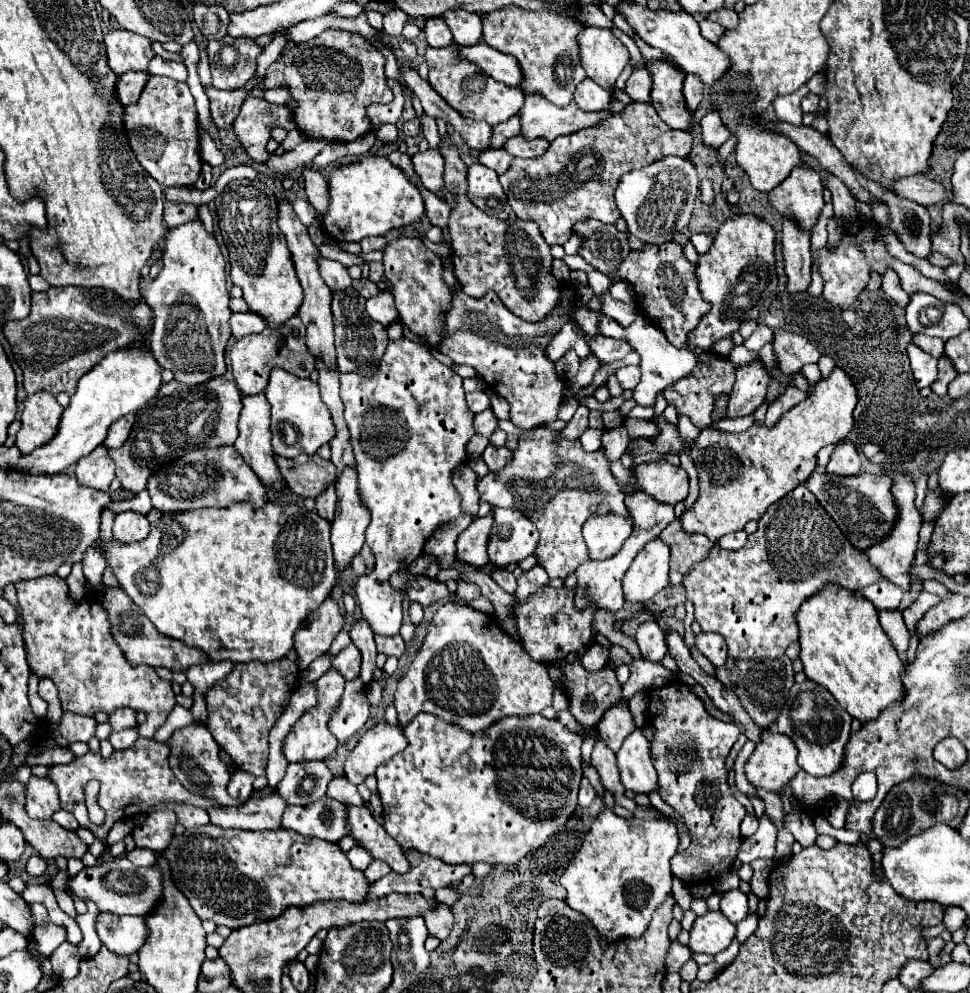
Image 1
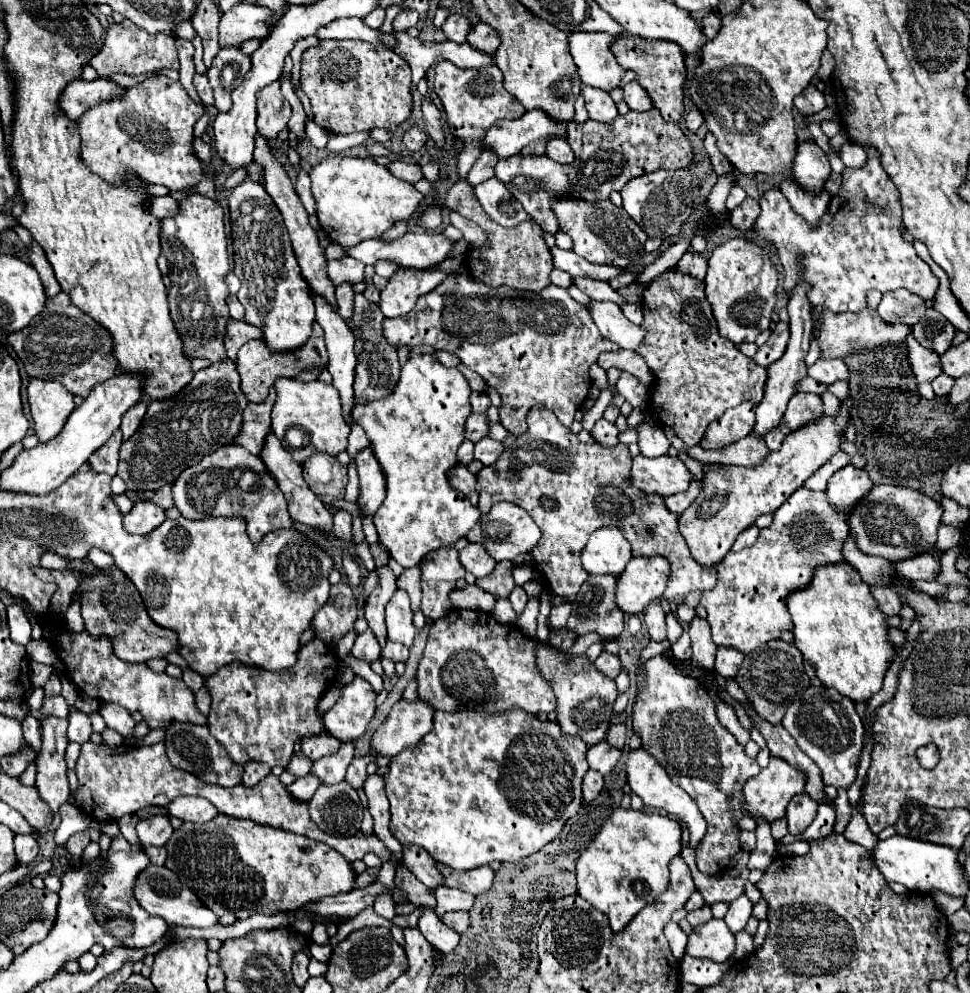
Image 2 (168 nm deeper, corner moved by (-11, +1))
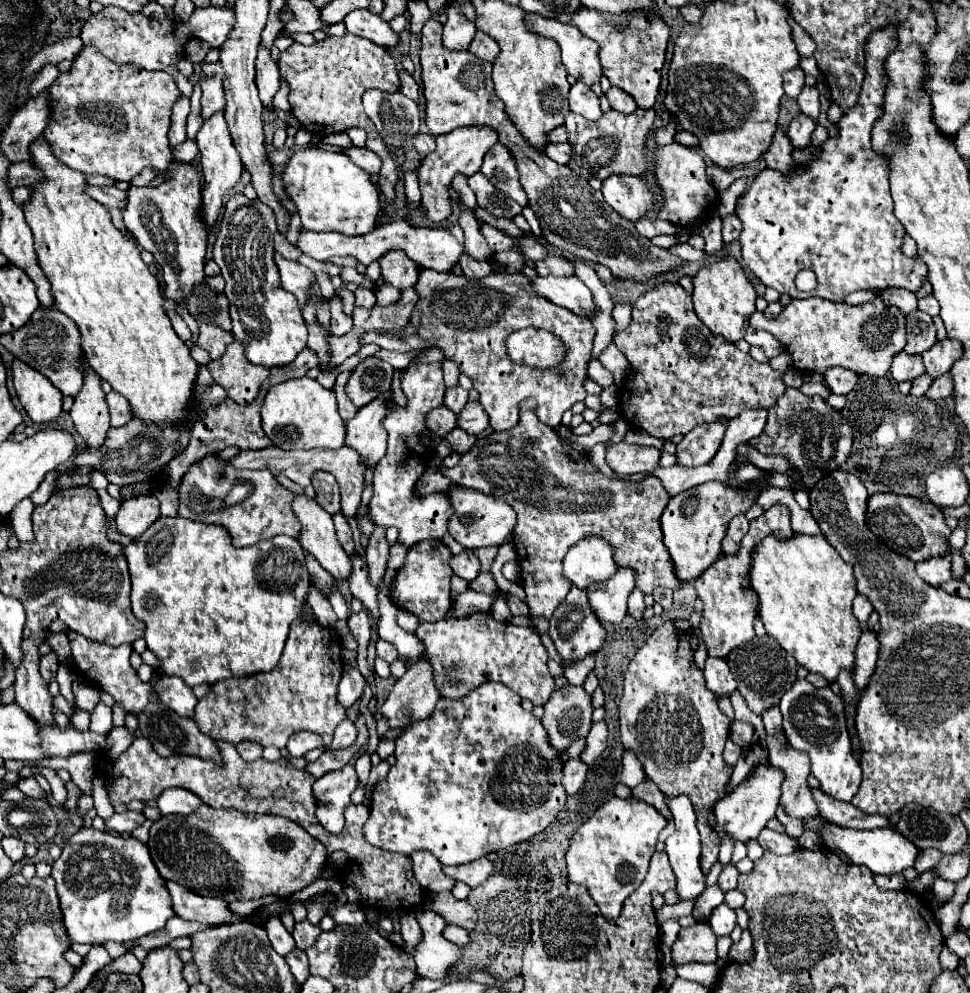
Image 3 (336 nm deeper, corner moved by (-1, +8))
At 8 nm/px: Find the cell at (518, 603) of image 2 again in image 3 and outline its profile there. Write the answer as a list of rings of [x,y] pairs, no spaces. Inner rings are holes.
[[[507,596],[507,602],[509,602],[509,608],[513,612],[513,616],[529,616],[529,608],[525,602],[521,602],[517,596]]]

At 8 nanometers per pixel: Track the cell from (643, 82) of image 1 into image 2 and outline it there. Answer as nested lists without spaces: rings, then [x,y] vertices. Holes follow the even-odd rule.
[[[631,81],[623,87],[625,91],[625,103],[629,105],[629,109],[635,109],[635,111],[649,111],[653,109],[653,101],[649,97],[647,91],[643,91],[643,87],[637,83],[637,81]]]

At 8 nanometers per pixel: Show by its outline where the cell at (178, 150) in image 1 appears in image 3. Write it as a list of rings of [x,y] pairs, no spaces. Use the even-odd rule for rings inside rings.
[[[83,46],[69,72],[59,74],[57,80],[47,88],[51,102],[51,120],[43,130],[53,156],[65,166],[83,174],[103,174],[113,180],[129,182],[143,168],[151,166],[167,172],[173,152],[167,140],[171,106],[179,98],[177,84],[165,72],[145,72],[133,64],[113,64],[97,48]]]

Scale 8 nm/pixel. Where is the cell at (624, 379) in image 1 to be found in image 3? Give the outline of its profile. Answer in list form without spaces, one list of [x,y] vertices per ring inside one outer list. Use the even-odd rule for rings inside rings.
[[[593,358],[589,360],[589,366],[587,366],[587,378],[593,380],[593,382],[597,382],[603,388],[607,388],[607,386],[613,384],[611,372],[599,360],[593,360]]]

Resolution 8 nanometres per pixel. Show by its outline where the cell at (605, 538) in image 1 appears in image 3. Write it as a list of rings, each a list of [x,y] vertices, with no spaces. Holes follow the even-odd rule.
[[[593,536],[577,542],[563,558],[563,576],[575,588],[587,588],[593,582],[605,582],[617,572],[613,550],[605,540]]]

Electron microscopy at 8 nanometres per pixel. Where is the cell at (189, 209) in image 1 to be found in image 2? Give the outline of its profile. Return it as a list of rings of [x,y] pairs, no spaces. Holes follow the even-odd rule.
[[[169,195],[167,197],[155,197],[151,201],[151,213],[159,215],[159,219],[173,217],[175,213],[179,213],[179,201],[169,197]]]

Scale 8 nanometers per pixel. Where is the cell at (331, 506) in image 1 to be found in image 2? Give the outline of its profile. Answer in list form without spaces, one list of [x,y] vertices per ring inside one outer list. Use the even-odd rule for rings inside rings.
[[[339,509],[335,515],[333,515],[333,533],[339,537],[339,539],[345,539],[345,541],[351,541],[351,515],[343,509]]]

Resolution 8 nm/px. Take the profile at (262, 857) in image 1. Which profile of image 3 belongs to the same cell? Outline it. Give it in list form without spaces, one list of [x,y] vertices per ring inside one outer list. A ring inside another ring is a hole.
[[[207,804],[187,816],[161,816],[151,826],[147,846],[165,880],[227,902],[257,900],[267,894],[293,896],[315,882],[327,862],[325,846],[287,818],[215,810]]]

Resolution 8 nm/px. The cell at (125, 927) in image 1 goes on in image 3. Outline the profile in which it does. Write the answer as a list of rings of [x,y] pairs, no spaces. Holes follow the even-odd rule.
[[[91,826],[81,828],[67,840],[61,858],[53,862],[51,876],[57,882],[61,912],[65,916],[63,922],[73,942],[85,942],[85,944],[103,944],[107,940],[133,942],[139,940],[141,936],[161,930],[167,924],[167,920],[175,916],[165,880],[157,872],[147,846],[135,840],[133,836],[119,838],[107,832],[99,832]]]

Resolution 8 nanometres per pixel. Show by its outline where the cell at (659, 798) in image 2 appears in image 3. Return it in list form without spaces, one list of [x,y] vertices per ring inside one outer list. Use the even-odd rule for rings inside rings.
[[[679,796],[673,800],[665,800],[673,818],[675,818],[675,828],[677,832],[673,836],[669,836],[665,840],[665,852],[669,856],[669,864],[673,868],[675,874],[675,892],[679,896],[679,900],[697,900],[701,896],[701,892],[705,890],[705,874],[701,872],[701,842],[699,842],[699,832],[695,826],[695,812],[691,806],[691,800],[687,796]]]

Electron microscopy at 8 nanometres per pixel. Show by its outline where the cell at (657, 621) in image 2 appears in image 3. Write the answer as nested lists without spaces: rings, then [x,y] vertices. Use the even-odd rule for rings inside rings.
[[[633,590],[633,592],[629,594],[629,614],[631,614],[633,618],[641,618],[643,610],[645,610],[643,594],[641,594],[641,592],[637,592],[637,590]]]

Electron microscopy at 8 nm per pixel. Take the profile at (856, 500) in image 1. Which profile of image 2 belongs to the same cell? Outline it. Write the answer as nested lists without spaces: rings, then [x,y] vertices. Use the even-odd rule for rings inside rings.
[[[873,485],[873,489],[845,515],[845,521],[859,551],[895,561],[919,555],[919,551],[929,551],[931,545],[935,545],[941,513],[941,505],[917,489],[899,485]]]

